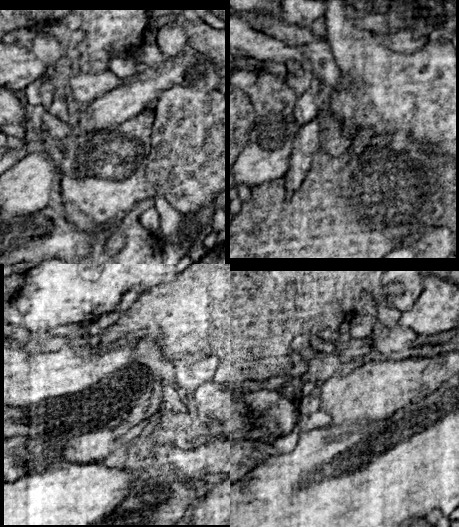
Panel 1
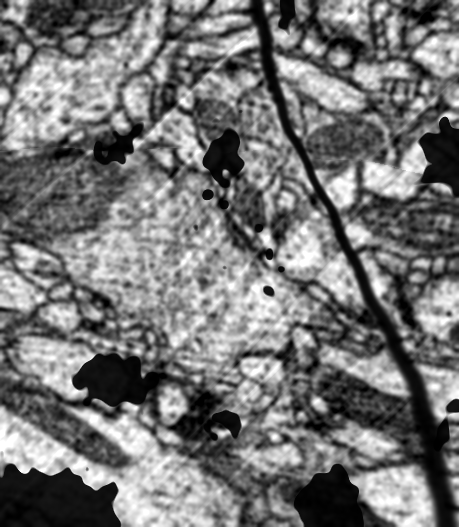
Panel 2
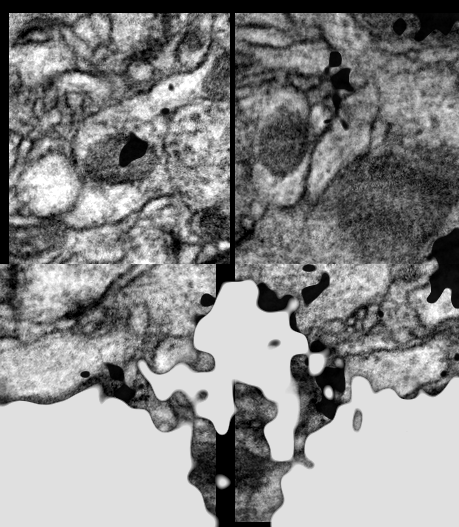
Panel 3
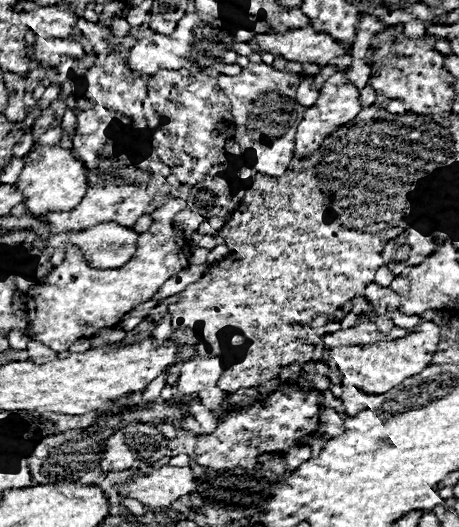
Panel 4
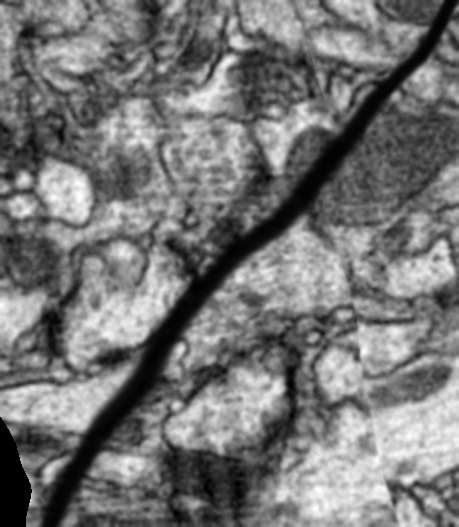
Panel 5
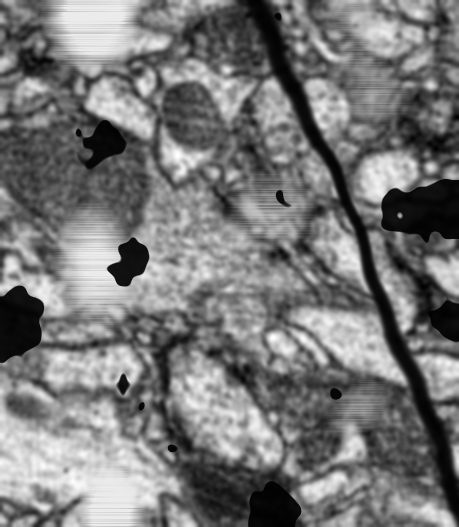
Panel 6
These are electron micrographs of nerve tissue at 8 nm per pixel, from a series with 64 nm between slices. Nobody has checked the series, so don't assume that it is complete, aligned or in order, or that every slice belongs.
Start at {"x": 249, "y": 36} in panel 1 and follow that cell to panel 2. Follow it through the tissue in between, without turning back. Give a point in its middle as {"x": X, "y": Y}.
{"x": 234, "y": 43}

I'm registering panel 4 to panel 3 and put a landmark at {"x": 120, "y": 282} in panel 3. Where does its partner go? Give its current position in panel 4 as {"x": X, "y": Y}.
{"x": 143, "y": 304}

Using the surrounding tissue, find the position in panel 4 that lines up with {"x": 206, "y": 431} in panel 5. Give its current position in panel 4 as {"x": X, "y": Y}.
{"x": 237, "y": 446}

